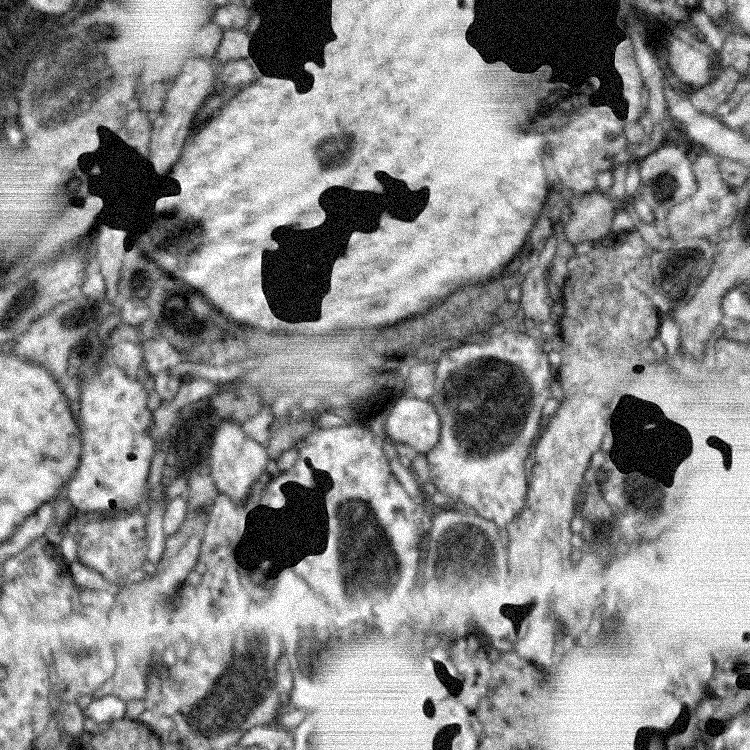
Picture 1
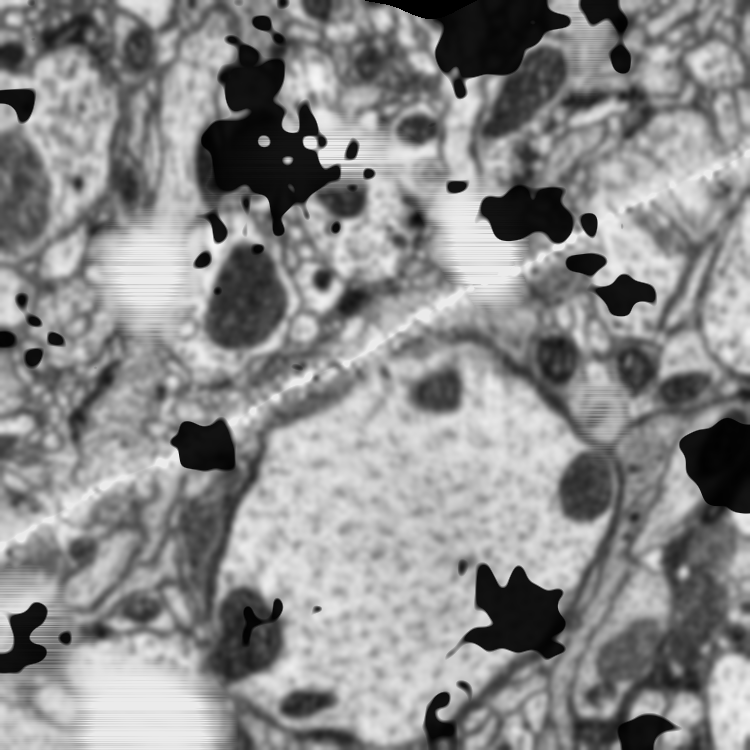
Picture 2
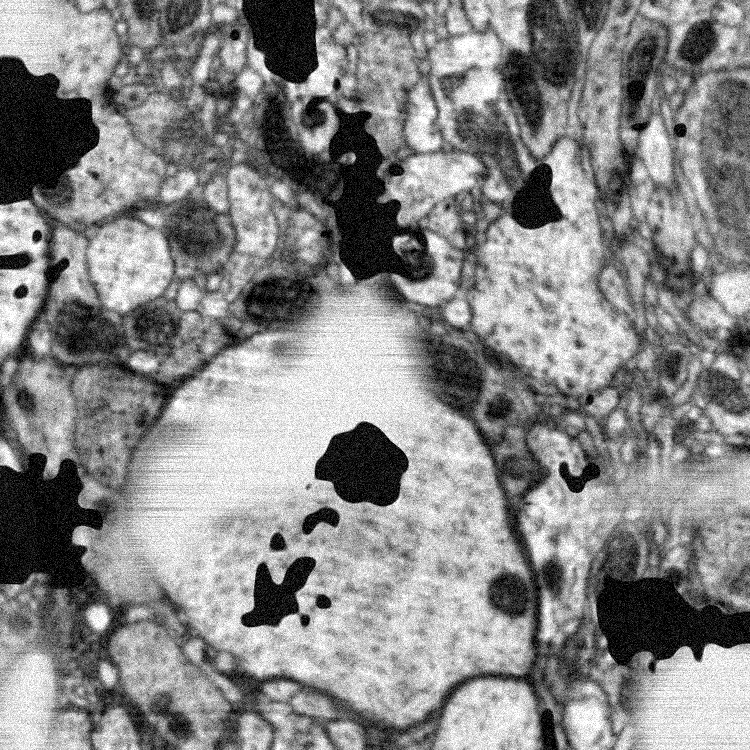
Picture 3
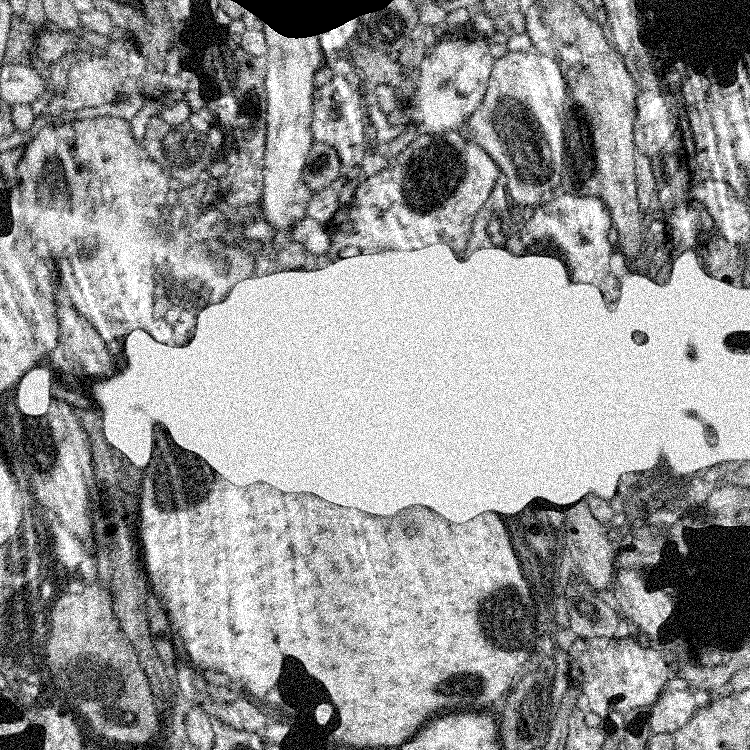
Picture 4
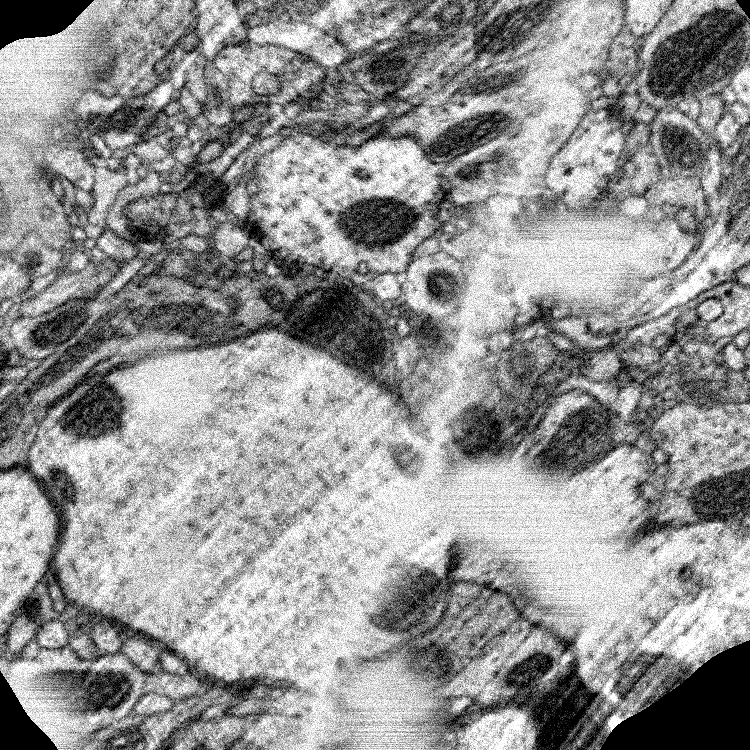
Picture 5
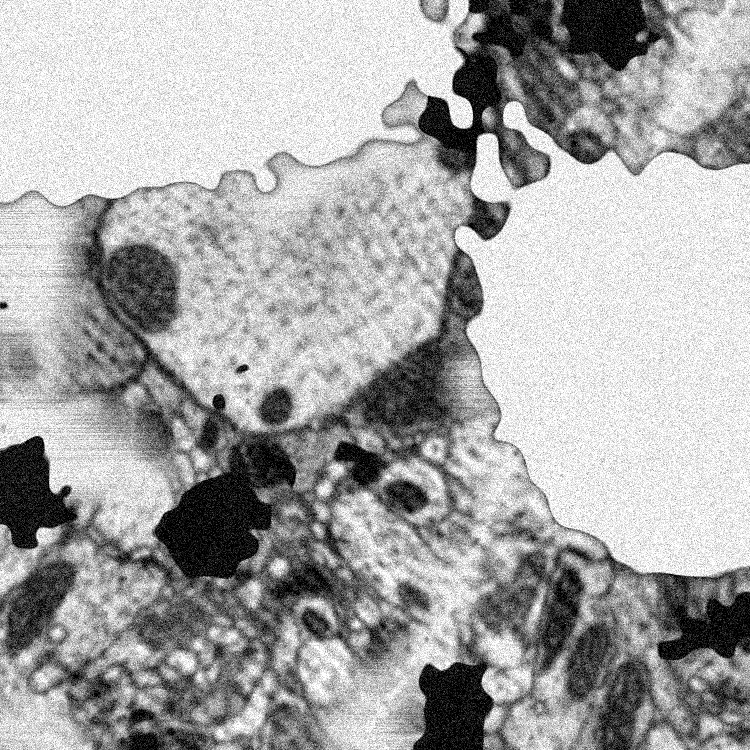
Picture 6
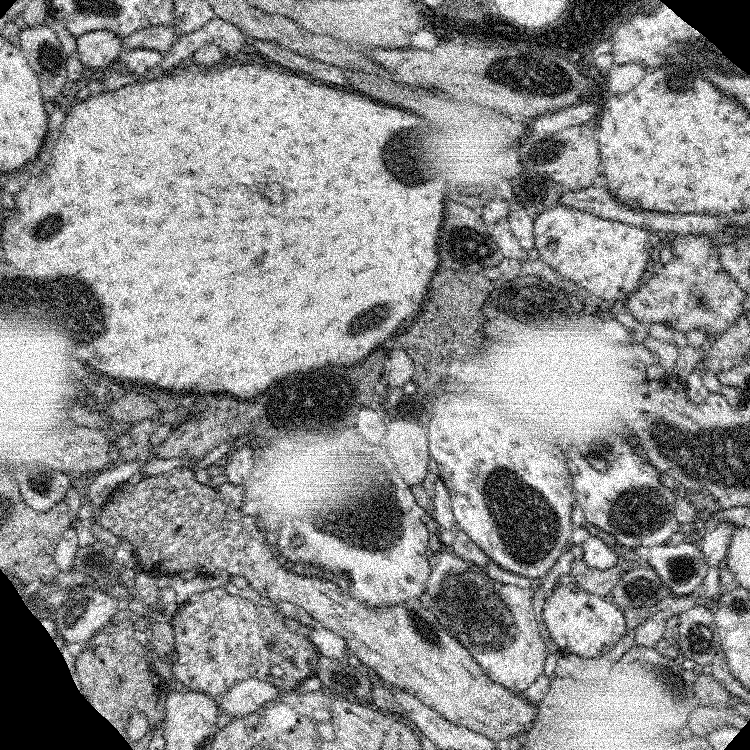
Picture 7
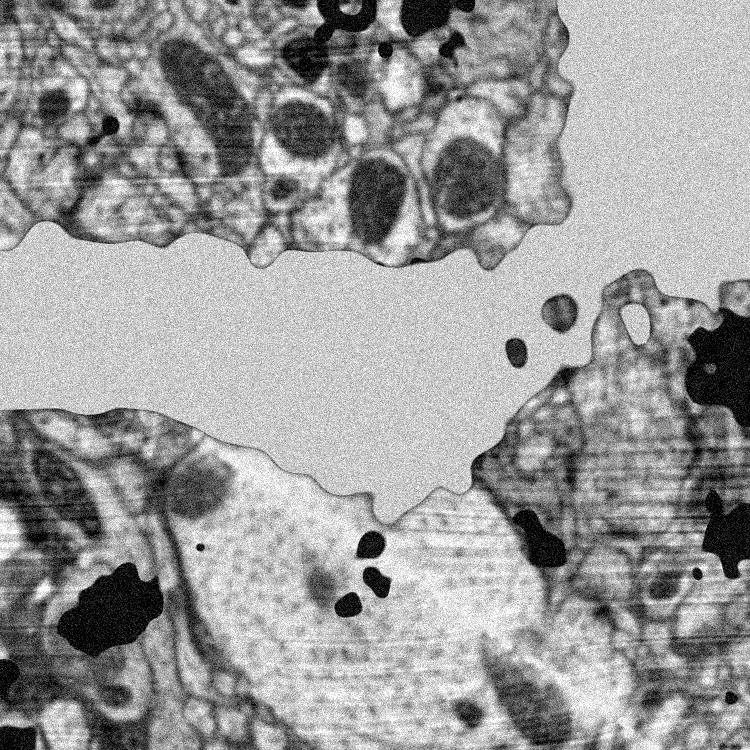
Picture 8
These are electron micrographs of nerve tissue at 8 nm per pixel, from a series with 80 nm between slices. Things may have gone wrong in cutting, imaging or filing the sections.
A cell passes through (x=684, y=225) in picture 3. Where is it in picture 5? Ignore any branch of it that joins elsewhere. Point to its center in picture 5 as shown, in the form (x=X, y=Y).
(x=297, y=75)

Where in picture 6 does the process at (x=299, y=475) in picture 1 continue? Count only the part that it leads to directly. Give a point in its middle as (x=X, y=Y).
(x=384, y=551)

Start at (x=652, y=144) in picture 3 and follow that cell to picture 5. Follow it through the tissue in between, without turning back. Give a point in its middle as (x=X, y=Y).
(x=327, y=52)

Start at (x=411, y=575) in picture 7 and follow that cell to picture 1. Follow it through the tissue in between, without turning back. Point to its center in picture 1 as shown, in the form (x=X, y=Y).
(x=492, y=396)

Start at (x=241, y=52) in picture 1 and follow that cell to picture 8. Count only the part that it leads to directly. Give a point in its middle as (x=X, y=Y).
(x=232, y=723)

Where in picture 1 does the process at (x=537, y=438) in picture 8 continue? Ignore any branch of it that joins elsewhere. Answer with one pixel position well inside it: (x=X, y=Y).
(x=534, y=290)

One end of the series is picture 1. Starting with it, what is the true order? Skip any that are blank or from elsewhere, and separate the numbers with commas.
1, 8, 7, 2, 4, 5, 6, 3

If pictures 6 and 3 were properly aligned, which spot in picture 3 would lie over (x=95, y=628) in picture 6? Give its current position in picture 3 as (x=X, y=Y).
(x=112, y=147)

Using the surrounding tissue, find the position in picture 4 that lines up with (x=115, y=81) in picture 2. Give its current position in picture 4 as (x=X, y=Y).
(x=677, y=99)

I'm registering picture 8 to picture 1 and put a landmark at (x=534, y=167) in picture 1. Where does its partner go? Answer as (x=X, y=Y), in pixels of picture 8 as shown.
(x=537, y=599)

